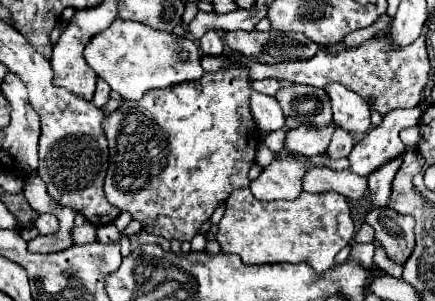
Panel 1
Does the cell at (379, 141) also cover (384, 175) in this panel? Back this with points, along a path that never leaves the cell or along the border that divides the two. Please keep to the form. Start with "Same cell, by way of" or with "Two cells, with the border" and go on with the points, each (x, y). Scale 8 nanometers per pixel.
Two cells, with the border (366, 177), (369, 176), (369, 174), (373, 172), (374, 169), (379, 168), (380, 165), (386, 164), (386, 161), (392, 160), (394, 157), (404, 154)

